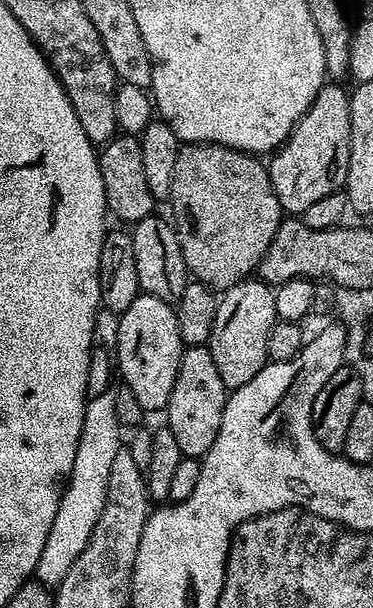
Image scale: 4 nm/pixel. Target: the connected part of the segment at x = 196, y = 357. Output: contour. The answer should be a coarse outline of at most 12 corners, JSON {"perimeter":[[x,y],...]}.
{"perimeter":[[208,345],[181,355],[163,411],[182,456],[204,459],[226,397]]}

